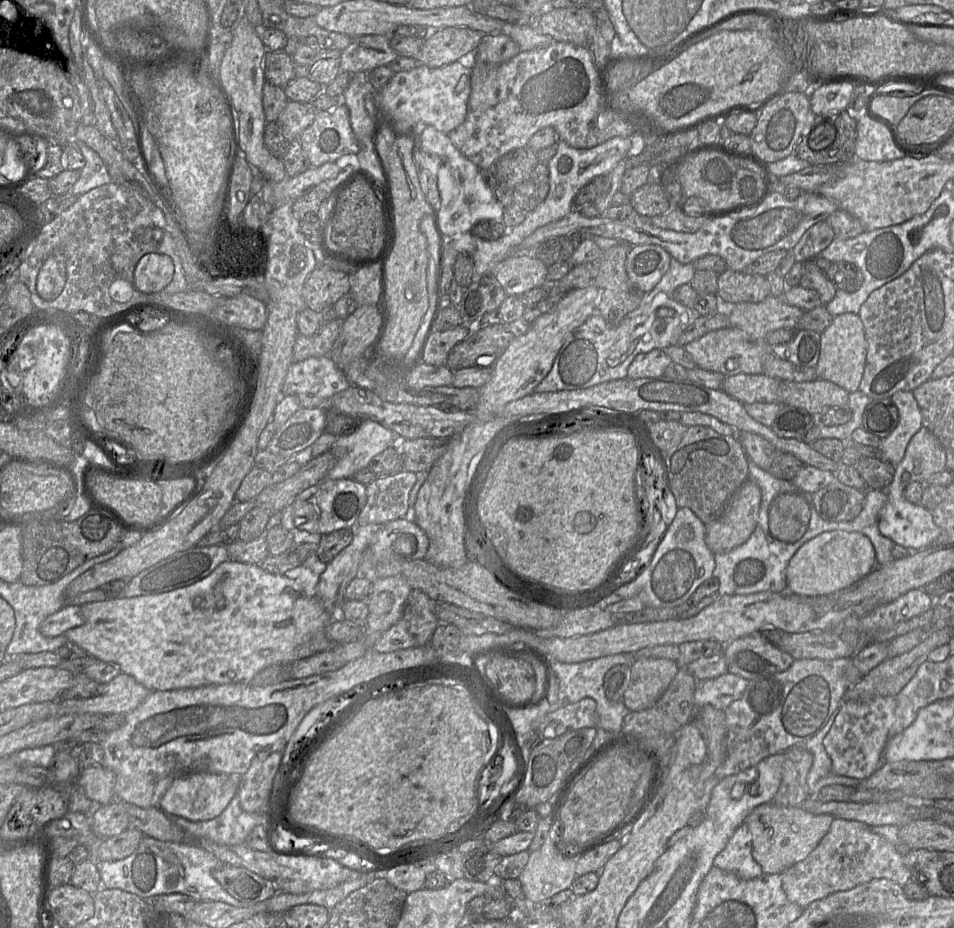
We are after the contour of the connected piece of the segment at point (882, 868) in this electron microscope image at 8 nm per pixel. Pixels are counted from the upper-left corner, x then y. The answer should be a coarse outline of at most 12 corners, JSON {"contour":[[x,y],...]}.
{"contour":[[833,819],[780,874],[802,908],[874,879],[911,879],[902,854],[866,824]]}

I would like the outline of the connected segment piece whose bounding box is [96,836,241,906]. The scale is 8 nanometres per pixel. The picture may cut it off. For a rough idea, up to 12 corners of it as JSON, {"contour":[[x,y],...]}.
{"contour":[[144,836],[124,859],[96,860],[102,886],[144,899],[183,893],[241,902],[195,843]]}

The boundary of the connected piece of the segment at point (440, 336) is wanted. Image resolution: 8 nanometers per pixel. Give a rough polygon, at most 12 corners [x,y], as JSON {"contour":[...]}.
{"contour":[[461,325],[431,333],[421,361],[445,366],[450,351],[470,335]]}

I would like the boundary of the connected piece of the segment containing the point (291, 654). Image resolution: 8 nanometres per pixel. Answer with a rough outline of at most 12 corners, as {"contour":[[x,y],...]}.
{"contour":[[229,560],[183,588],[86,603],[64,634],[150,691],[363,657],[412,587],[373,581],[361,637]]}

